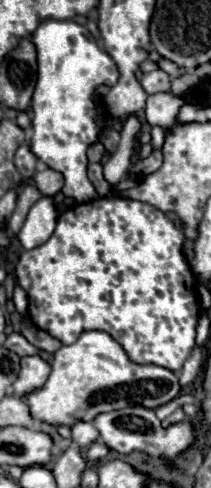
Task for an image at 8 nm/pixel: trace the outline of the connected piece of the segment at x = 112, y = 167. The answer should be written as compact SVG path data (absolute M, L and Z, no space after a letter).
M128 117L126 125L122 129L122 141L120 141L116 153L104 163L104 179L110 185L118 183L124 177L124 173L130 169L134 147L136 147L138 129L140 129L140 121L136 117Z

